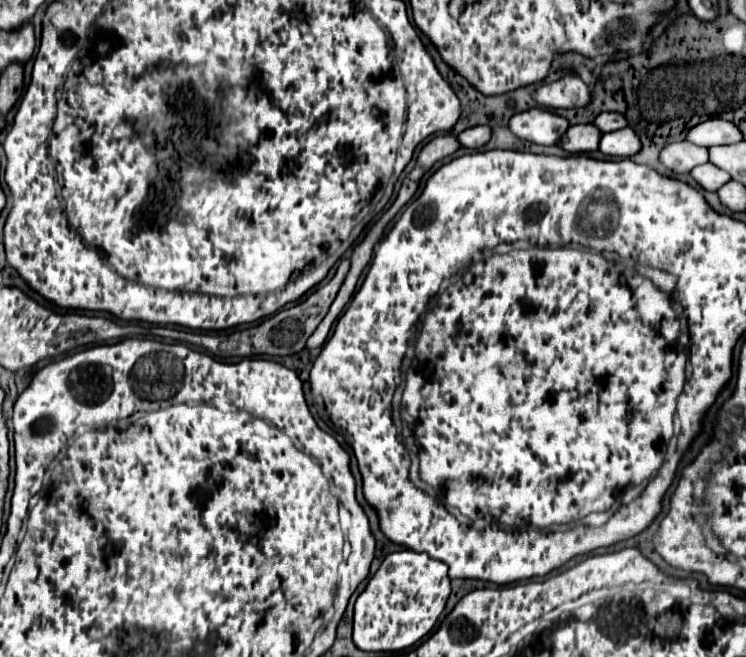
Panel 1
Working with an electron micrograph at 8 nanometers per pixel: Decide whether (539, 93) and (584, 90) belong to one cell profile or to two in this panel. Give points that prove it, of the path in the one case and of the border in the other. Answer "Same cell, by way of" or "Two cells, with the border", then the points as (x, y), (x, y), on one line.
Same cell, by way of (564, 99), (576, 84)

